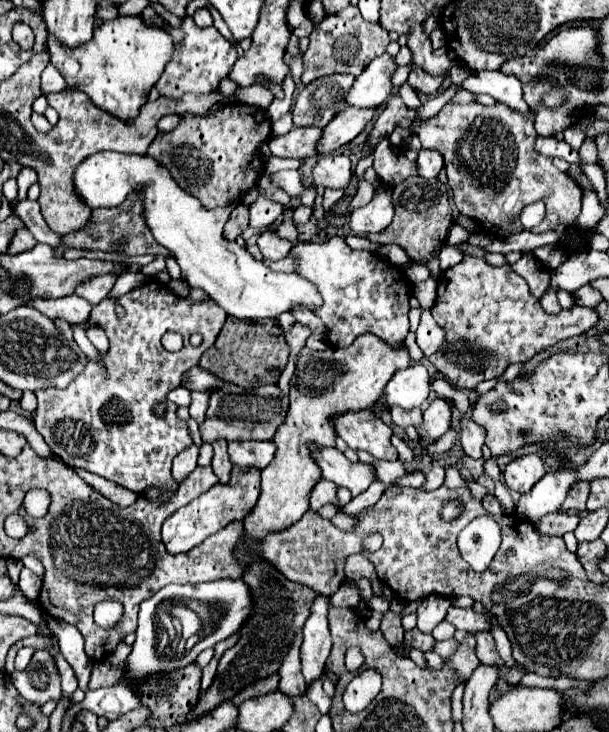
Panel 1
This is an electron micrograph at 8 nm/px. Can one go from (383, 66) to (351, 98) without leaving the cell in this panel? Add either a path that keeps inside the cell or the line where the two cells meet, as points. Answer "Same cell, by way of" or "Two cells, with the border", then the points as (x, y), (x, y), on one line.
Same cell, by way of (366, 81)

